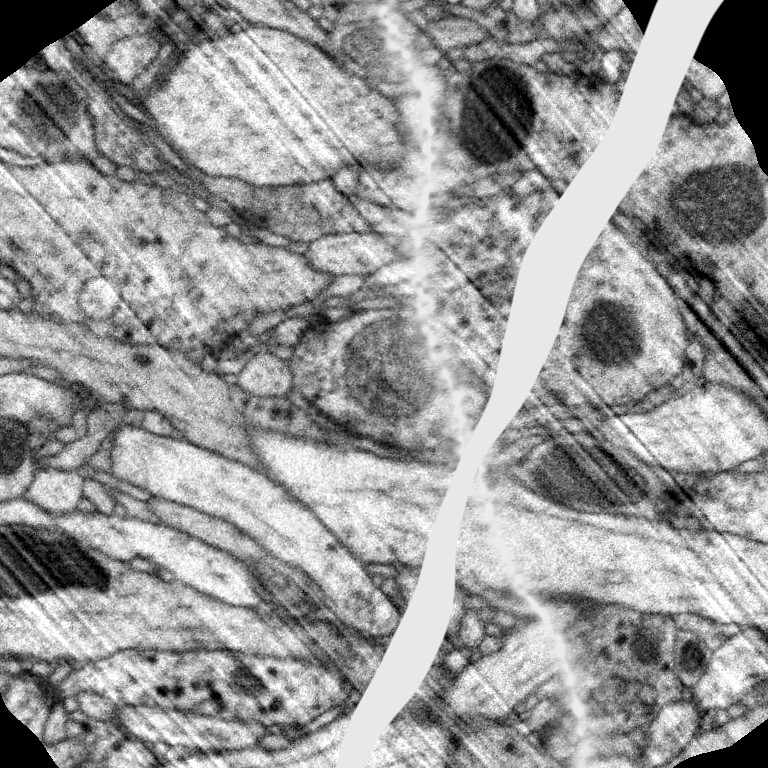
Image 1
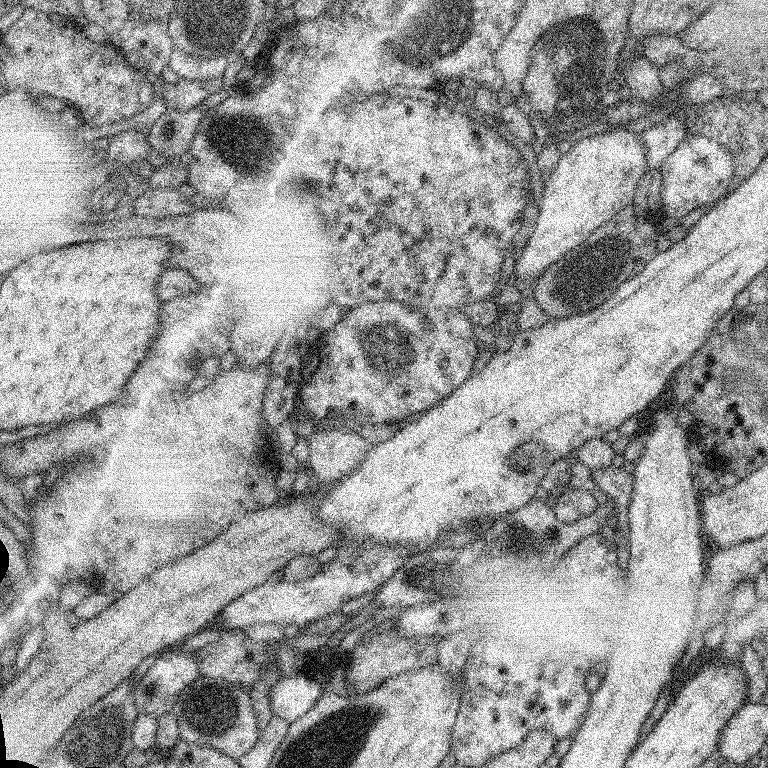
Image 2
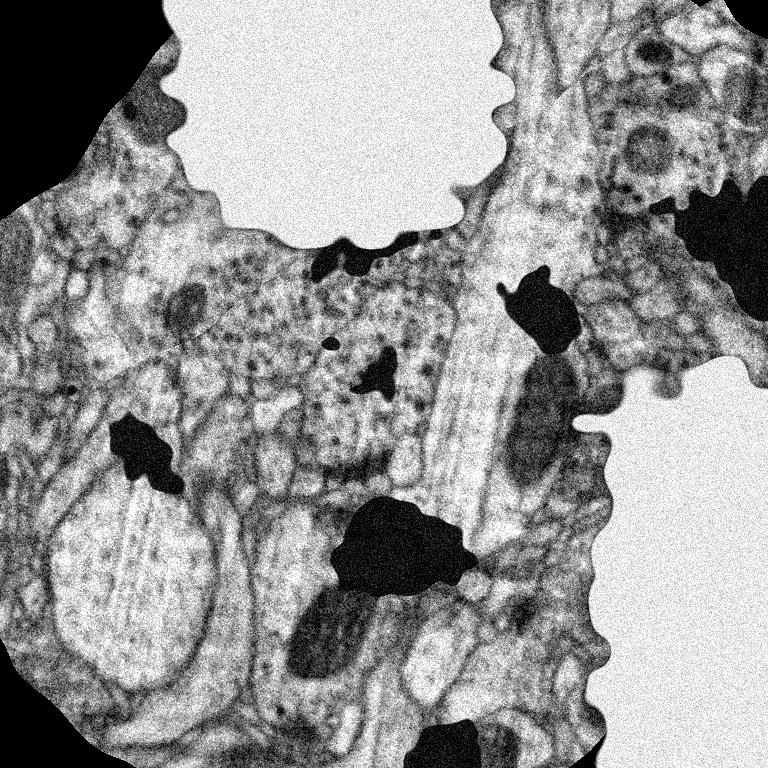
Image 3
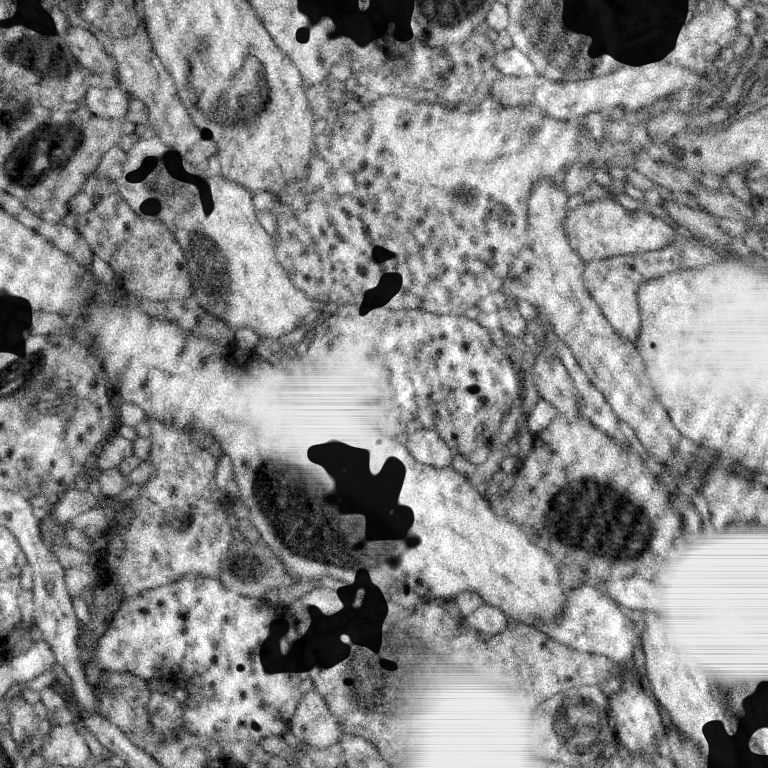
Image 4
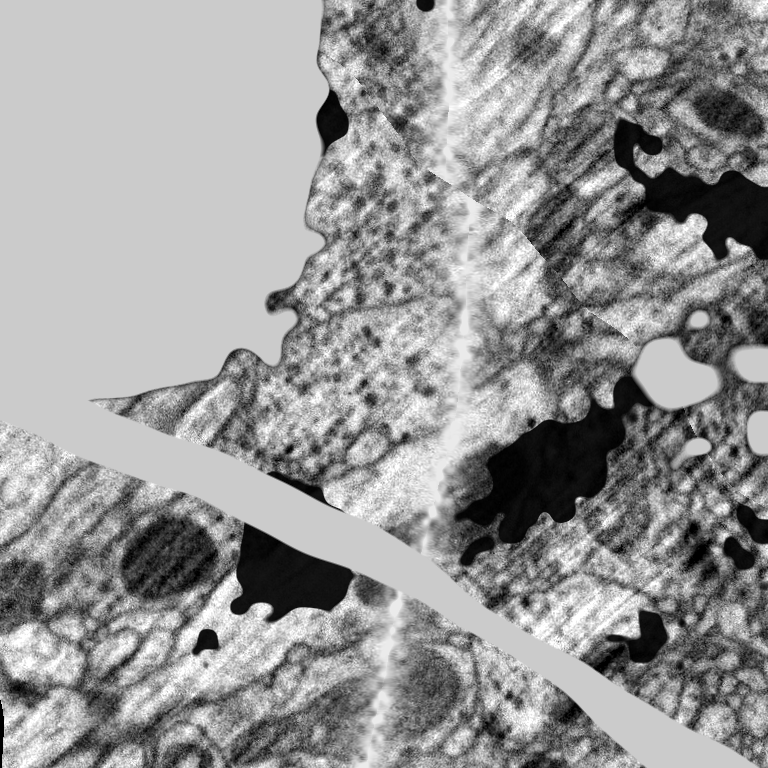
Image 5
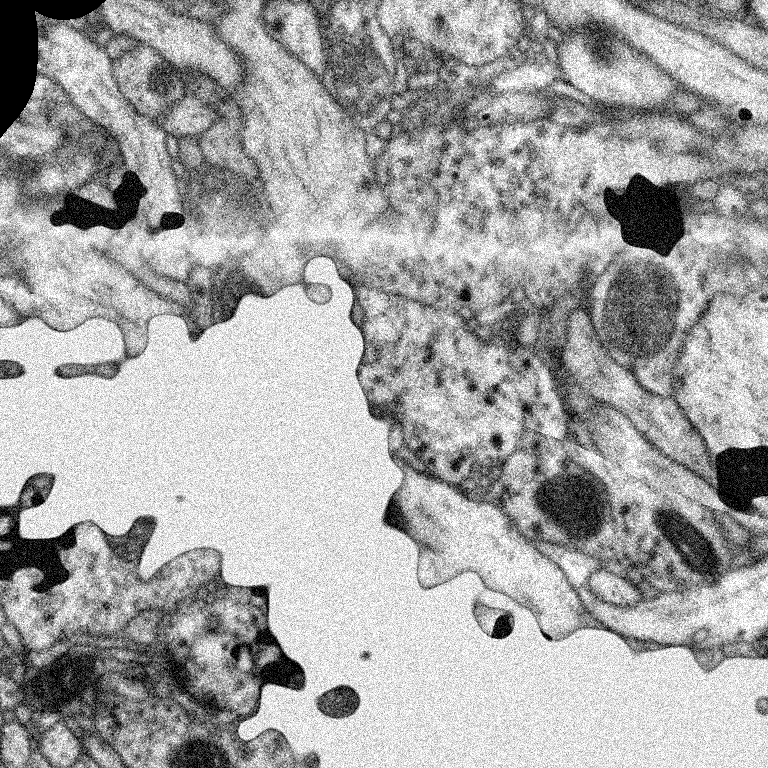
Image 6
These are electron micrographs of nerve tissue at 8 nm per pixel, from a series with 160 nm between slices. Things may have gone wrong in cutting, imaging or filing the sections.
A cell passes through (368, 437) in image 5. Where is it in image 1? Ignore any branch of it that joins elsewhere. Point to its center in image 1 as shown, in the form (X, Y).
(266, 374)

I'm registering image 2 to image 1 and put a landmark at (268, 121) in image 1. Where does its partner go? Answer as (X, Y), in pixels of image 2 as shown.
(99, 317)

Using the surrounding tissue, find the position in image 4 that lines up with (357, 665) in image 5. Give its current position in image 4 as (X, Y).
(413, 621)

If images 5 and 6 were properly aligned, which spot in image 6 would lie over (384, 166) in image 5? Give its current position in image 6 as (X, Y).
(436, 171)

